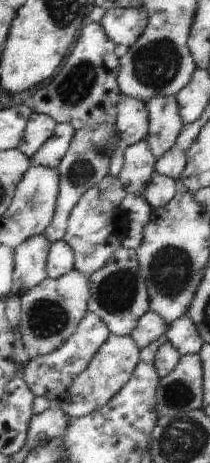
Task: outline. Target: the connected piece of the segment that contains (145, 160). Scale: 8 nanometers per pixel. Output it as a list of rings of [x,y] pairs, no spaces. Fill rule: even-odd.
[[[146,140],[128,145],[123,153],[123,168],[119,177],[126,193],[143,197],[146,186],[155,172],[156,159]]]

